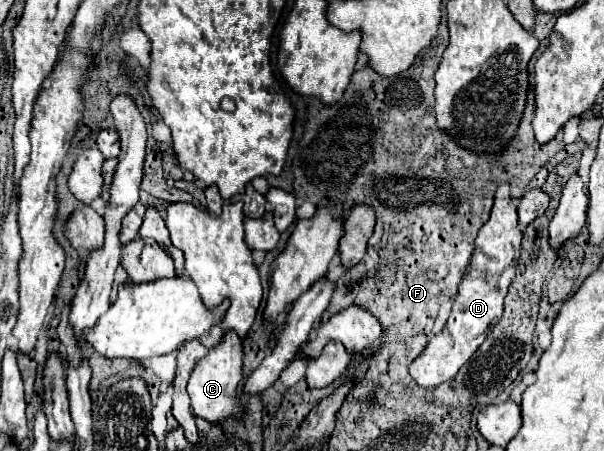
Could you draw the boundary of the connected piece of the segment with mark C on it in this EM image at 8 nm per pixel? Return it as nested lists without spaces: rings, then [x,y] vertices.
[[[231,330],[223,336],[223,342],[217,348],[213,348],[203,360],[197,362],[189,378],[187,392],[191,396],[193,414],[211,424],[223,424],[227,418],[241,418],[245,414],[245,406],[237,398],[237,388],[241,380],[243,380],[243,346],[241,338]]]

